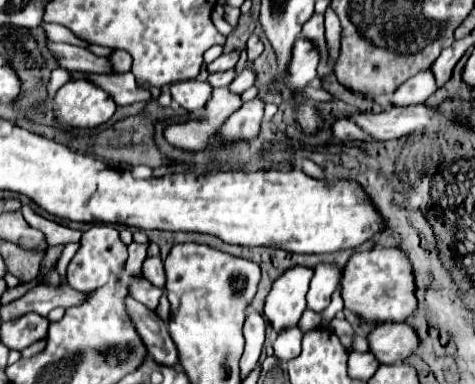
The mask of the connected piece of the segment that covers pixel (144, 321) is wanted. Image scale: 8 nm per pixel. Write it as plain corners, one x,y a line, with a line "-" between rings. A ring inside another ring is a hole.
129,297
129,313
133,313
133,323
137,325
137,333
141,333
141,339
145,341
149,355
161,365
177,365
177,347
167,331
165,321
157,315
157,311

